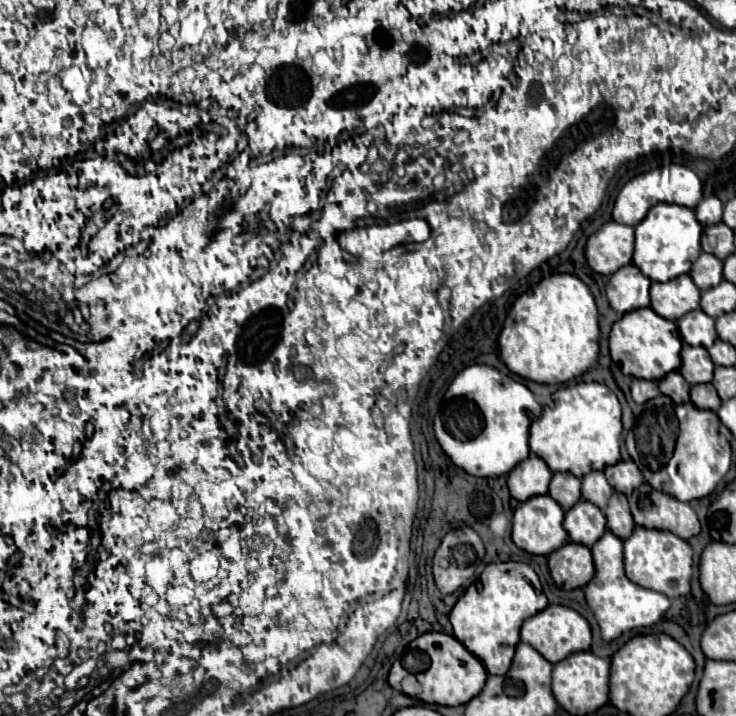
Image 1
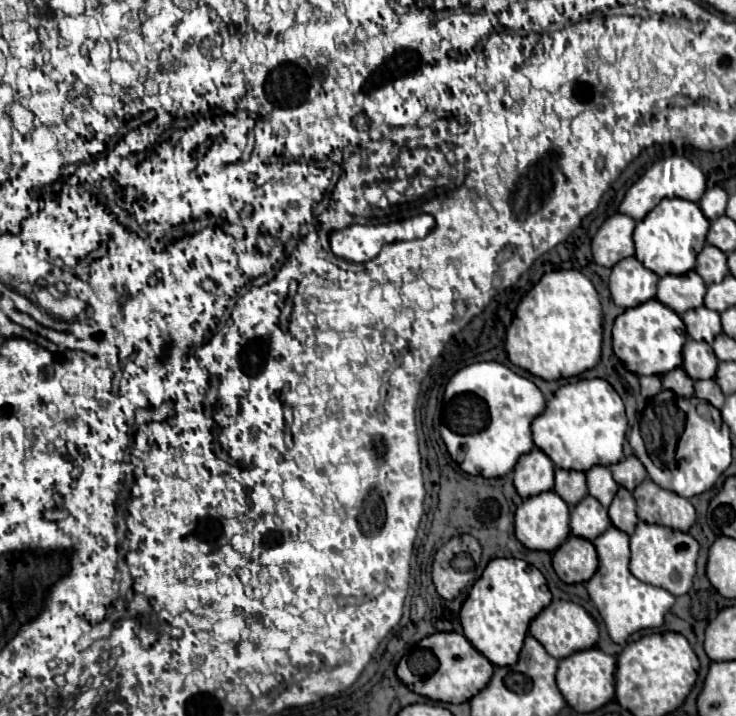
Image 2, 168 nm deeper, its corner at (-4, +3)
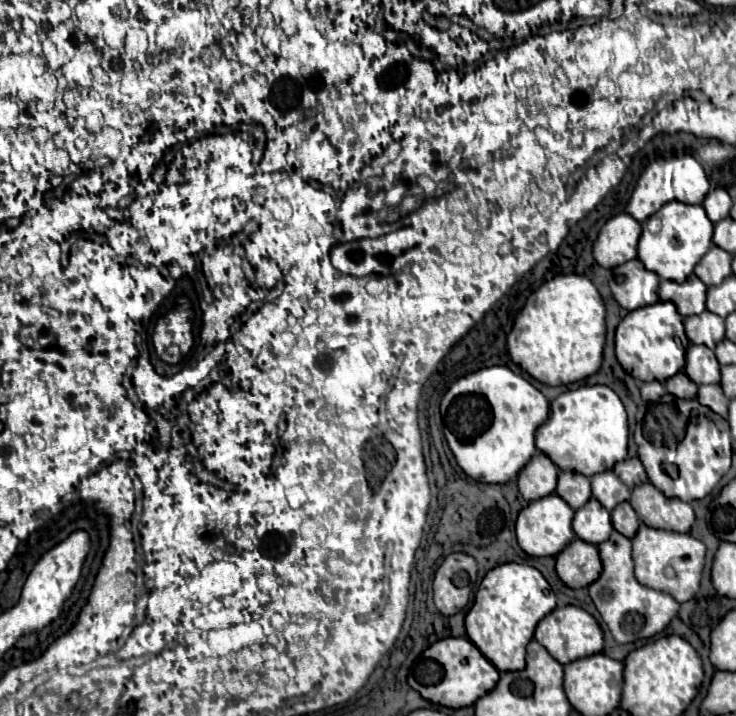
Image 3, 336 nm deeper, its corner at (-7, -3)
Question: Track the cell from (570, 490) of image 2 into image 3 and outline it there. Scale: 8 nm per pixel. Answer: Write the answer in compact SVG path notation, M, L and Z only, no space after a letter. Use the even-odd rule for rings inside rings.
M560 472L556 494L564 498L570 508L578 510L590 500L590 478L578 472Z

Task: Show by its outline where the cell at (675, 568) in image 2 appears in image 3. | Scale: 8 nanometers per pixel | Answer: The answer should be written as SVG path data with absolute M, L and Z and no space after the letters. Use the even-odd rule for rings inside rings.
M642 524L636 536L632 538L632 558L634 558L636 580L648 588L670 594L680 604L690 600L700 590L704 554L706 554L704 542L700 542L690 534L656 530Z

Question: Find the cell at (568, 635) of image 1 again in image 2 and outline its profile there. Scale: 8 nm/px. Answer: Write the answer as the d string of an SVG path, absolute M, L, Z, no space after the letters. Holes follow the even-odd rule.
M553 600L545 610L541 610L541 614L537 614L537 618L531 622L529 634L537 638L545 646L545 650L549 650L549 654L553 654L553 658L557 660L567 658L579 650L593 648L599 638L595 620L581 606L567 600Z

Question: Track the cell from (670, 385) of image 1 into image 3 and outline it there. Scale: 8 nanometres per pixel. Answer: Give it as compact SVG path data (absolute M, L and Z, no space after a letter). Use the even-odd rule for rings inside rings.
M678 372L666 382L666 390L678 398L696 398L698 386L692 384L684 372Z

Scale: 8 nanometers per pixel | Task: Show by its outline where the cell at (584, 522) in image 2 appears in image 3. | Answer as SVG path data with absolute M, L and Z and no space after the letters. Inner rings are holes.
M590 498L584 508L576 510L572 528L578 538L590 544L600 544L608 540L612 532L612 522L610 522L610 512L596 500Z

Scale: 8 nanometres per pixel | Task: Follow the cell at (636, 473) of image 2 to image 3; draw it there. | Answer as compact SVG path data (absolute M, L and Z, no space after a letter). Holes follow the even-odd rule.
M626 458L626 460L622 460L620 464L616 464L614 472L616 472L616 476L620 476L620 480L622 480L630 490L632 490L634 486L638 486L638 484L648 482L648 476L646 476L646 472L644 472L644 466L642 466L640 458Z

